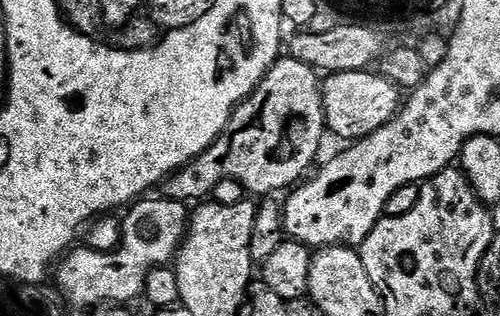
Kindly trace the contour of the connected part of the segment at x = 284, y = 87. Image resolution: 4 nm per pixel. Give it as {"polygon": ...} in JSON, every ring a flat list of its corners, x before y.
{"polygon":[[285,55,232,111,223,134,217,136,198,158,164,181,163,197,187,204,192,200,200,202,211,195,214,186,226,180,236,180,245,193,253,197,271,197,276,194,272,192,291,189,305,179,304,171,317,163,316,155,320,152,324,136,326,125,321,73,306,66,306,62,298,62,293,56]]}

